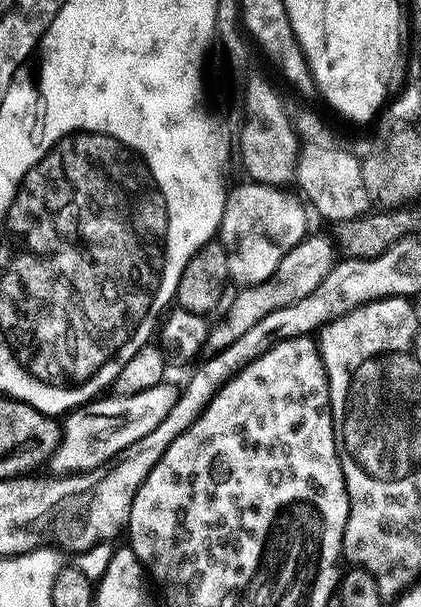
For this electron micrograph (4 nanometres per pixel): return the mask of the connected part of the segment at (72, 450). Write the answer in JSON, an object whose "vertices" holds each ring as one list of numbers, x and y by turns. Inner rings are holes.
{"vertices":[[169,383,156,384,151,390,143,390,139,394,105,394,81,408,74,408,64,417,61,441,48,462,48,471,53,471,50,473,54,477,93,474,118,459,121,453,139,442,139,438,151,434,151,430,155,430,155,426,159,426,159,422,163,422,163,418,171,414,177,402,179,388,178,385]]}

